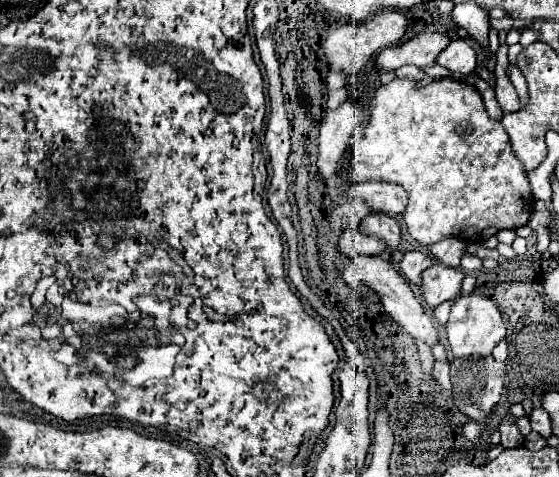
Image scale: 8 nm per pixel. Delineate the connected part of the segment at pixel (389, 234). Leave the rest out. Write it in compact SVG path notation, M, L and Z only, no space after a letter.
M369 213L361 221L361 229L369 231L369 235L381 237L387 243L389 251L395 251L399 245L399 235L401 235L399 223L389 213Z

